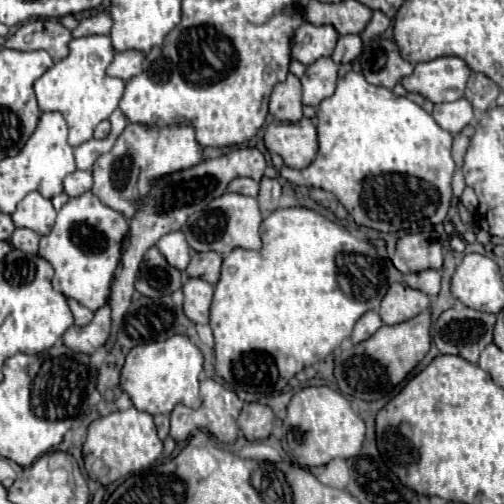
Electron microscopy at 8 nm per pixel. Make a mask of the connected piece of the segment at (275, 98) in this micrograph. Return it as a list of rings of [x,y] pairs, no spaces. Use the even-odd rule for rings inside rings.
[[[287,75],[287,81],[275,85],[269,99],[269,113],[279,121],[299,121],[301,113],[301,81],[295,75]]]

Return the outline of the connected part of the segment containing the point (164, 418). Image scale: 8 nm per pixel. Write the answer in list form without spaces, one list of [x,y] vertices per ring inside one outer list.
[[[155,415],[155,427],[159,439],[165,441],[165,437],[169,435],[169,415]]]

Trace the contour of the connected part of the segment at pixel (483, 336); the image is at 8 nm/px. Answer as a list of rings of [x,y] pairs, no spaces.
[[[453,307],[439,315],[431,327],[431,335],[441,353],[459,355],[469,363],[477,363],[479,353],[493,341],[493,325],[493,313]]]

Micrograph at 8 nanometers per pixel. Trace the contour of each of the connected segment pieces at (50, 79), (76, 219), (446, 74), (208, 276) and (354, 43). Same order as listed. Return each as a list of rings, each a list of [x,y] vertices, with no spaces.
[[[89,35],[89,37],[79,37],[79,39],[71,39],[69,43],[69,55],[55,63],[51,69],[47,69],[37,81],[35,81],[35,95],[37,95],[37,101],[39,101],[39,109],[43,113],[51,113],[51,111],[59,111],[65,121],[67,121],[67,127],[69,127],[69,145],[71,147],[79,147],[81,143],[89,141],[93,137],[93,131],[95,127],[103,121],[103,119],[109,119],[109,115],[117,109],[121,97],[123,97],[123,91],[125,91],[125,81],[121,79],[115,79],[115,77],[109,77],[105,73],[105,69],[109,67],[111,59],[113,59],[115,51],[111,47],[111,39],[107,35]]]
[[[91,191],[69,199],[59,209],[51,233],[41,237],[39,243],[39,255],[55,269],[53,287],[91,311],[103,307],[109,299],[113,273],[121,259],[121,241],[127,231],[127,219],[111,207],[103,205]]]
[[[439,57],[417,63],[415,71],[401,83],[407,91],[419,93],[433,103],[457,101],[463,97],[471,69],[459,57]]]
[[[215,251],[205,253],[193,253],[191,263],[187,267],[189,277],[199,277],[215,285],[219,281],[219,269],[221,269],[221,255]]]
[[[343,35],[337,41],[337,47],[331,55],[331,59],[335,63],[343,63],[343,61],[353,61],[362,52],[363,43],[359,35]]]

